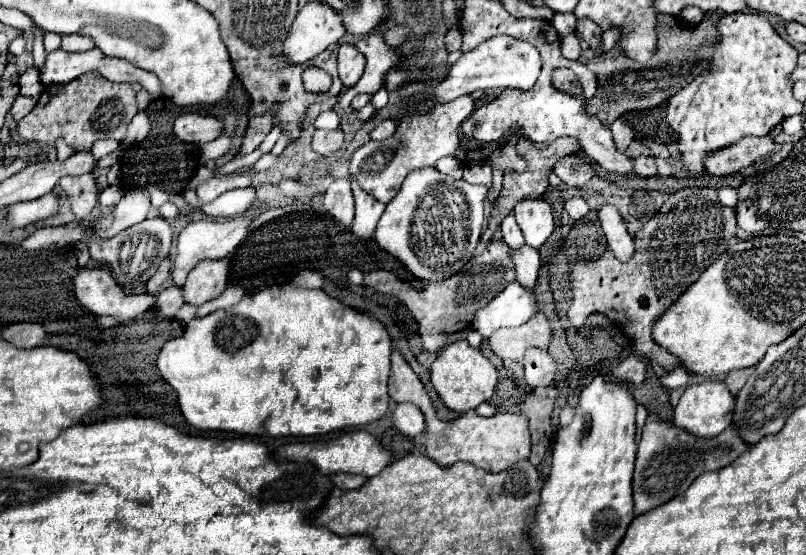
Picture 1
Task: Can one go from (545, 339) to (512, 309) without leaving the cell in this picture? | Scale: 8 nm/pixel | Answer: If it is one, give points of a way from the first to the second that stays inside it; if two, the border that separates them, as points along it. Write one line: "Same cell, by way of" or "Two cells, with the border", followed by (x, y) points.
Two cells, with the border (488, 339), (495, 331), (499, 329), (516, 329), (517, 327), (521, 327), (523, 324), (526, 324), (539, 311)

